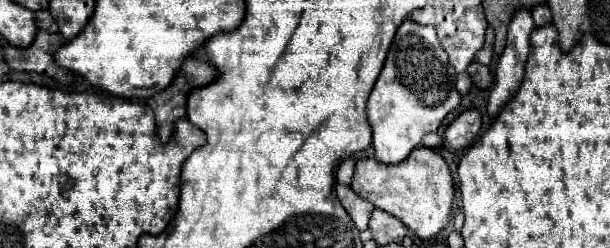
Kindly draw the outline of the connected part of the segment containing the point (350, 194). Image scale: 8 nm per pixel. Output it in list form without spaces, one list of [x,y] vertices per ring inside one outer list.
[[[337,184],[335,186],[335,194],[339,198],[339,202],[343,204],[343,208],[349,212],[349,216],[353,218],[355,226],[365,232],[367,230],[367,224],[369,224],[369,218],[371,218],[371,212],[375,210],[375,206],[367,200],[363,200],[361,196],[357,196],[349,186],[345,184]]]

